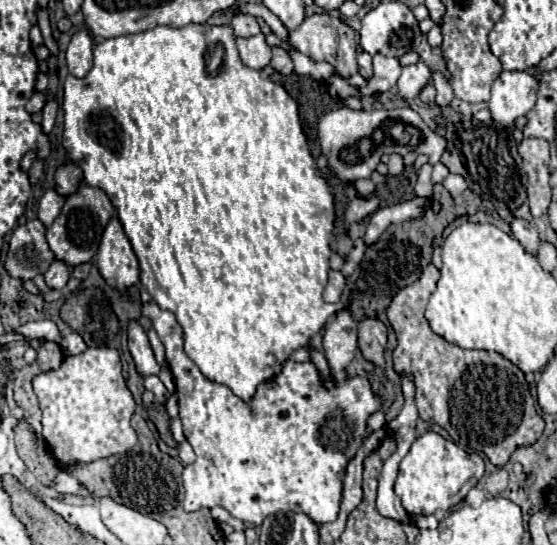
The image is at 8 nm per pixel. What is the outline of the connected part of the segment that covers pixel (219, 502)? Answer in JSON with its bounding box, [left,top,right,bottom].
[142,302,380,526]

